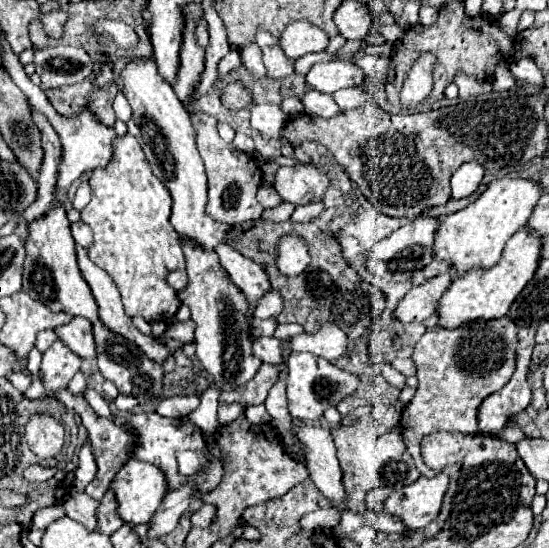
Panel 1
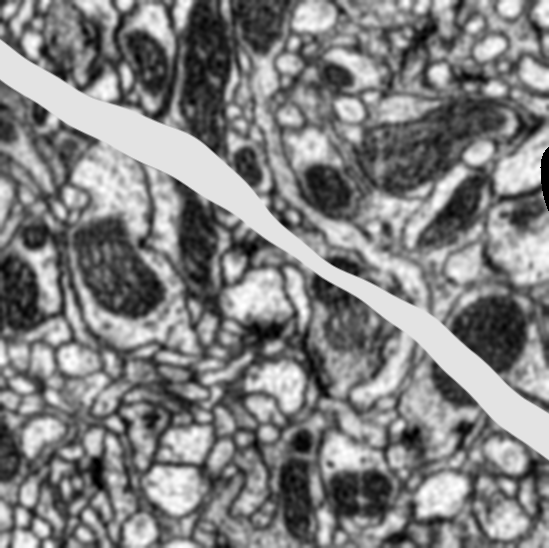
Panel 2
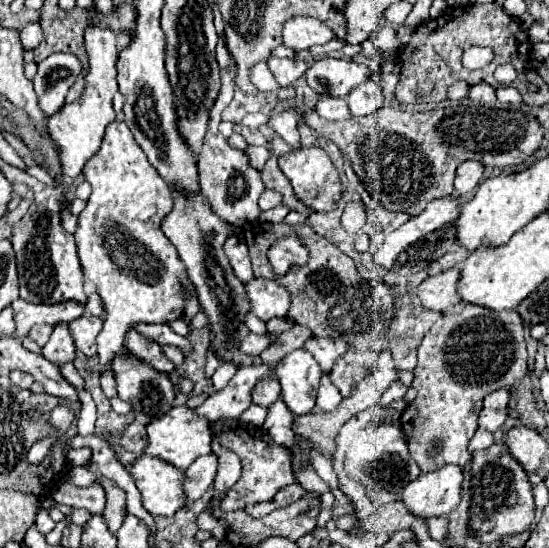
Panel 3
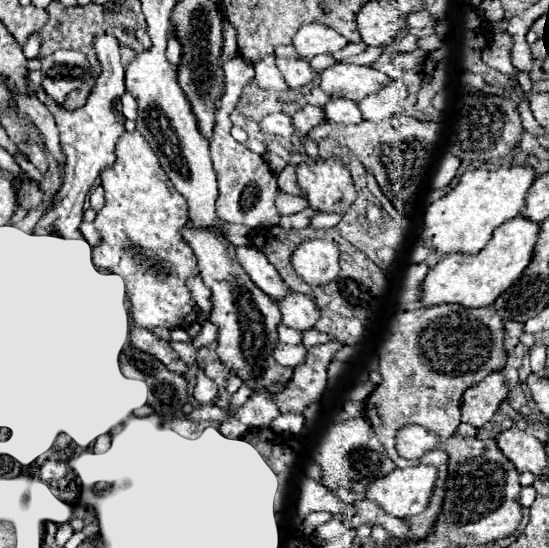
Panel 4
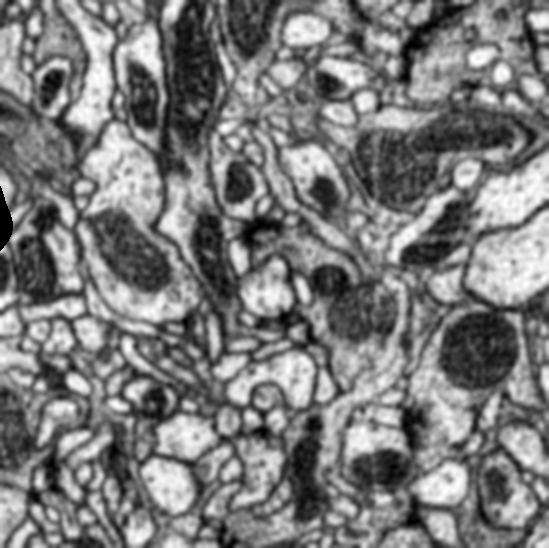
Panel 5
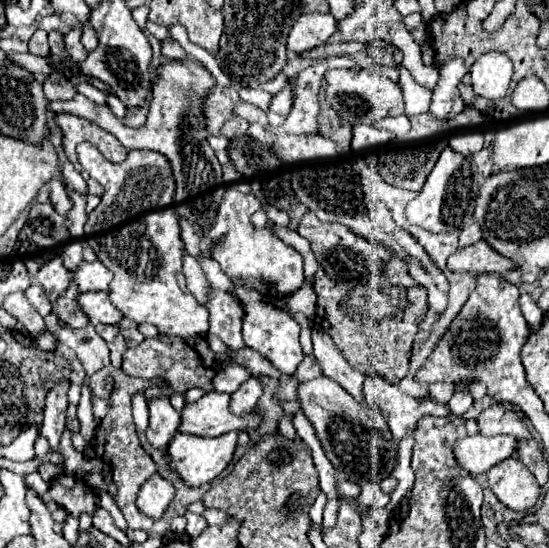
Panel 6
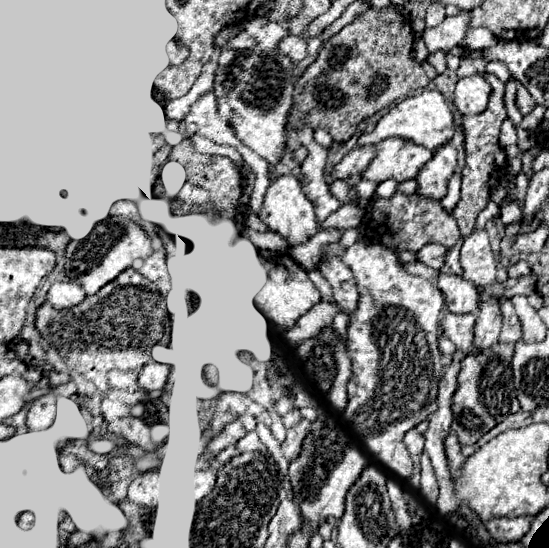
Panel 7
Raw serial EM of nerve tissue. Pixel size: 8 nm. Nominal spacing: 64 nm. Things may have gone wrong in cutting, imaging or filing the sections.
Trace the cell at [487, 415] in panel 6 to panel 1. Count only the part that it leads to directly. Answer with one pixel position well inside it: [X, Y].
[547, 460]

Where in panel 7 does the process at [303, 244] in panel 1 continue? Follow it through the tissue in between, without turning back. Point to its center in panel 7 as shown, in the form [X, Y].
[278, 287]

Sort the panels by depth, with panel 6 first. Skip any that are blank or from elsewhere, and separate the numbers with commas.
6, 7, 2, 5, 3, 4, 1

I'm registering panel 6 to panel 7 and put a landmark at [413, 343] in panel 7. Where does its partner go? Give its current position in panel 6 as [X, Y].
[121, 255]

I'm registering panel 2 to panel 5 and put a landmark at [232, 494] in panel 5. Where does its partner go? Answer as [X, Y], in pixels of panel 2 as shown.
[228, 500]

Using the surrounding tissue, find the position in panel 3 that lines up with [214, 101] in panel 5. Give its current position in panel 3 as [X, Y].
[214, 101]

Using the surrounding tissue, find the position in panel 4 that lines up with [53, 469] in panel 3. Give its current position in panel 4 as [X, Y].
[71, 475]

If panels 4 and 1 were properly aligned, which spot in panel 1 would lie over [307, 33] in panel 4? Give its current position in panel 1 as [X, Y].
[294, 29]

